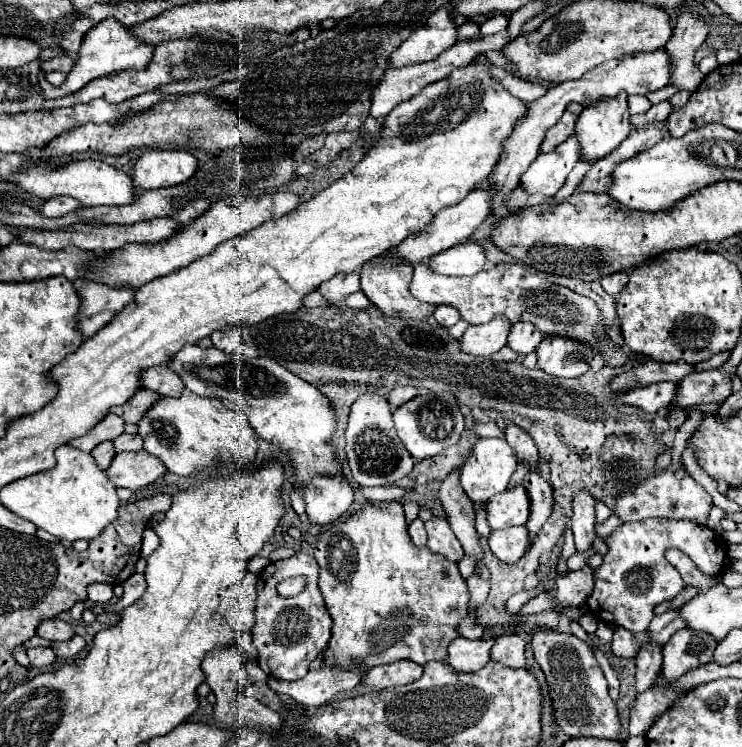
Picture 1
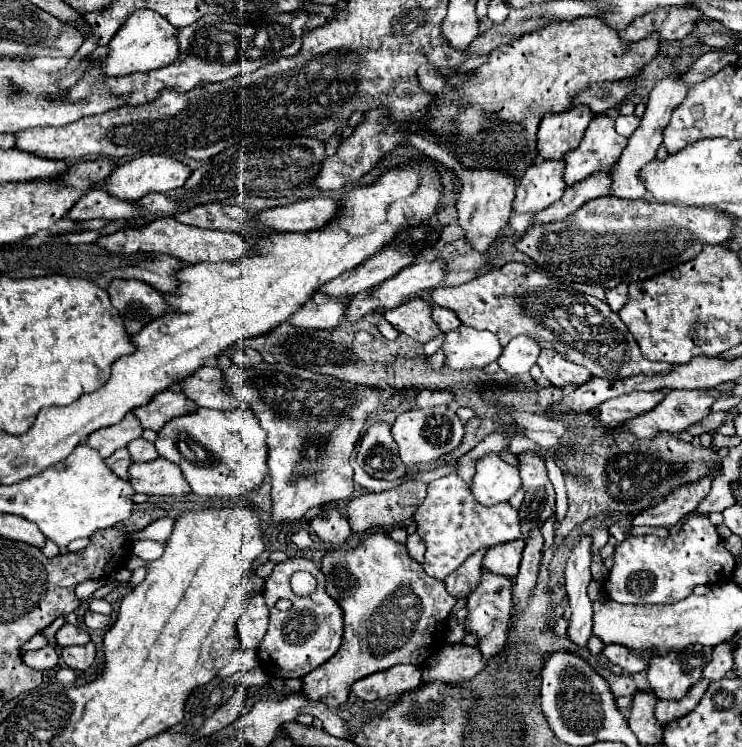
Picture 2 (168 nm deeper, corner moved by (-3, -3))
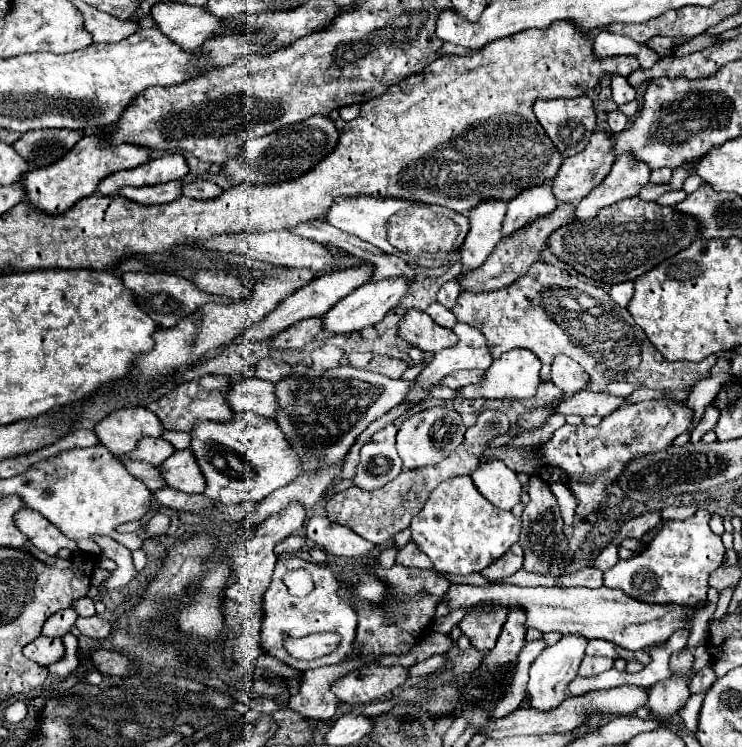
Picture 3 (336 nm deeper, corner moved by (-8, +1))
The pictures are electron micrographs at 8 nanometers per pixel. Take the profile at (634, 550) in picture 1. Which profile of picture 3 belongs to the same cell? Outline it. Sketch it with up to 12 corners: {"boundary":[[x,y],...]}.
{"boundary":[[712,513],[668,521],[604,587],[648,603],[698,603],[726,547]]}

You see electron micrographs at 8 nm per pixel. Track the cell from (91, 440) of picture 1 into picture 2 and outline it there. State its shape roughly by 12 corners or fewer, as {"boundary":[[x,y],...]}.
{"boundary":[[129,413],[121,423],[89,435],[87,445],[105,459],[143,433]]}

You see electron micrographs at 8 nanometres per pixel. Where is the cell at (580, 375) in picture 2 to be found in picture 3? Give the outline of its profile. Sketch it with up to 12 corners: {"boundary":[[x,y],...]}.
{"boundary":[[556,355],[550,373],[566,395],[582,391],[586,371],[566,355]]}

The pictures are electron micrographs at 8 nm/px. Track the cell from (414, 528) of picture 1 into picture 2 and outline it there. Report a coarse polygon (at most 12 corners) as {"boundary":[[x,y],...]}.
{"boundary":[[417,533],[409,535],[407,549],[412,559],[424,562],[426,547]]}

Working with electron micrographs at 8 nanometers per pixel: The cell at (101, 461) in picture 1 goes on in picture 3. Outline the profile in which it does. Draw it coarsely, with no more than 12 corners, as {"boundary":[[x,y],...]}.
{"boundary":[[122,459],[122,465],[152,491],[166,487],[156,467]]}

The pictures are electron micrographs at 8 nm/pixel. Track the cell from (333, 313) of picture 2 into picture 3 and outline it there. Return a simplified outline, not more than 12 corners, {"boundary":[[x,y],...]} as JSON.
{"boundary":[[322,317],[302,319],[272,341],[278,349],[300,349],[322,333]]}

